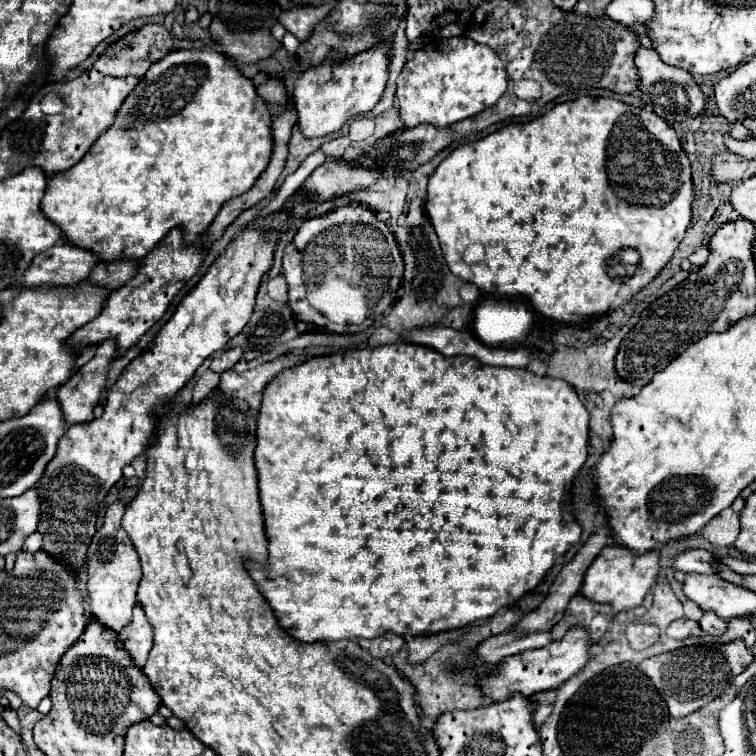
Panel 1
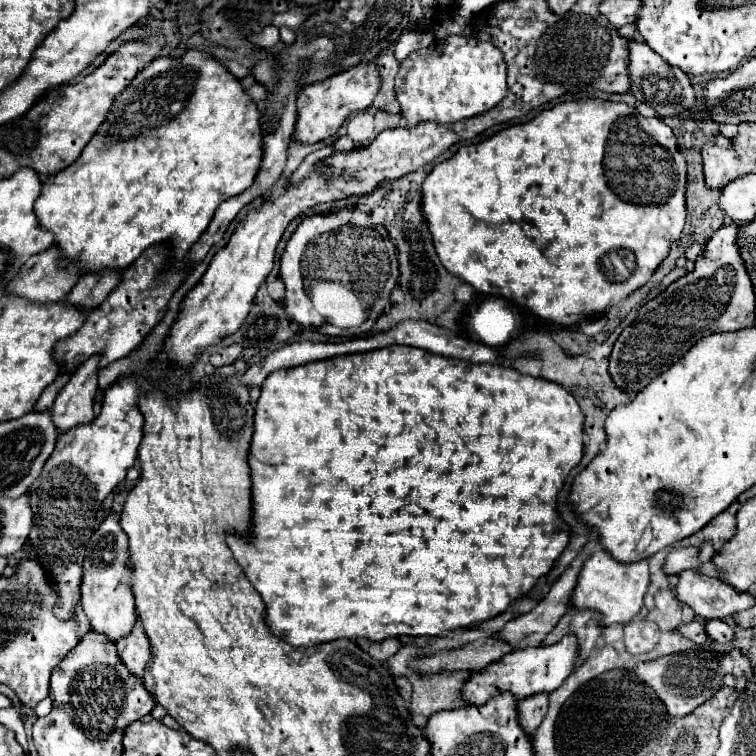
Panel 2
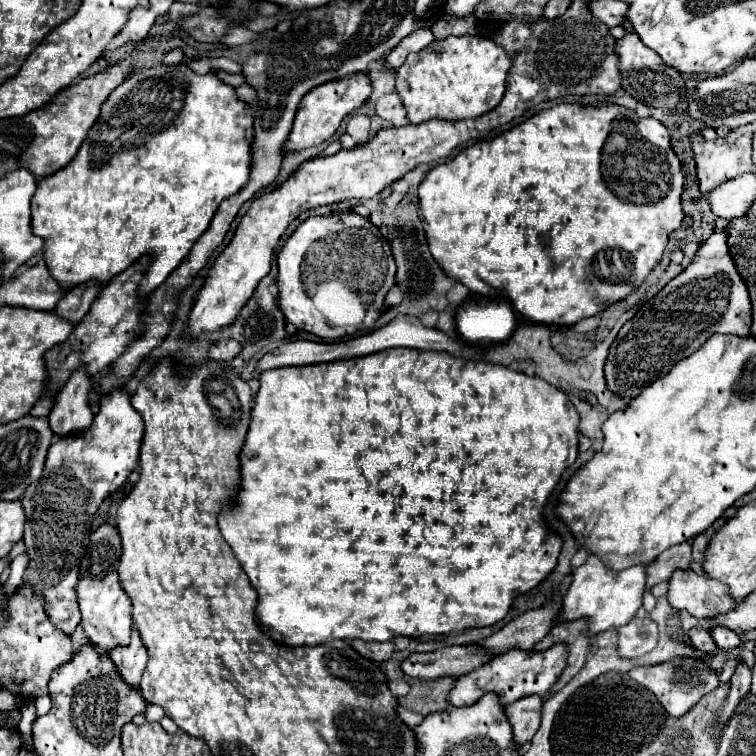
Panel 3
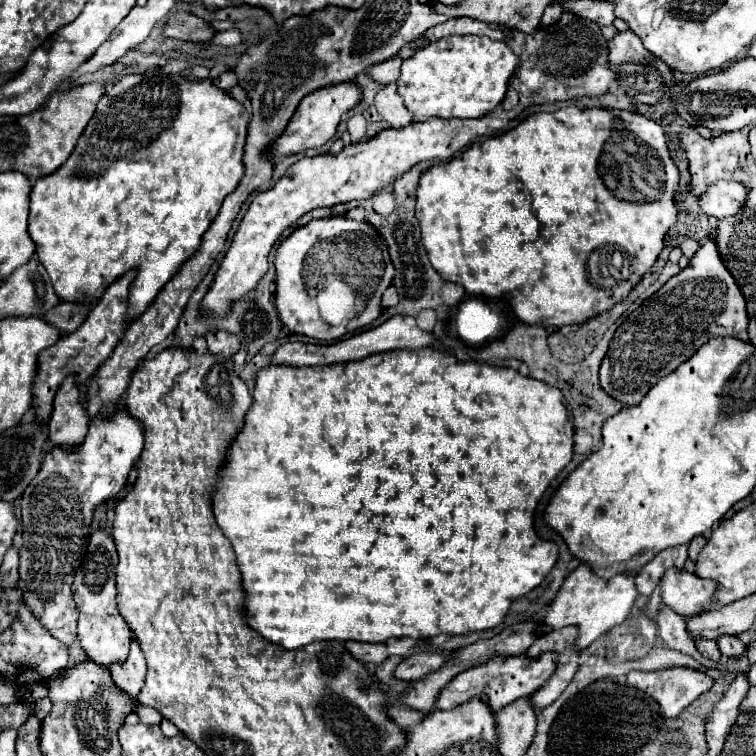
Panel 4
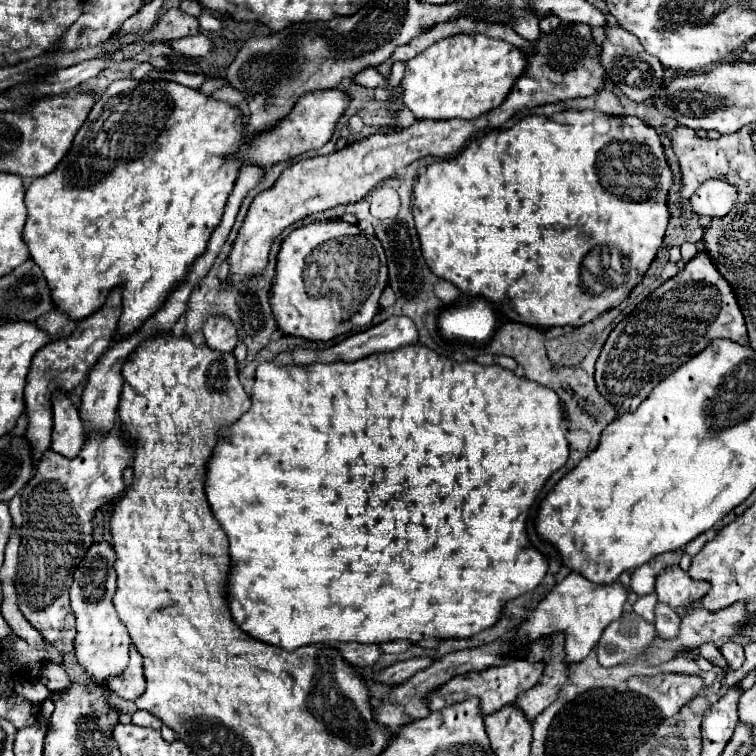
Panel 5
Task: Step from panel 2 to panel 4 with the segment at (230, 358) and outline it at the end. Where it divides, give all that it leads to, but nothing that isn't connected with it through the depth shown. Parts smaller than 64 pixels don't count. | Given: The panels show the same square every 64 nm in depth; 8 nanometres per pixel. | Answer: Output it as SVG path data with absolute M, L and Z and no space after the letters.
M216 330L206 334L208 342L208 352L212 354L224 354L224 356L234 356L240 350L240 340L236 334L230 334L226 330Z

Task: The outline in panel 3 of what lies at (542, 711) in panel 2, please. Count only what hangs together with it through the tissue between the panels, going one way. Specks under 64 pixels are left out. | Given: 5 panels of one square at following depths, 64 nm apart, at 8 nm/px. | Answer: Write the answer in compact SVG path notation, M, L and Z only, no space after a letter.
M524 696L504 708L504 714L512 726L512 742L516 748L522 748L532 740L540 726L540 696Z

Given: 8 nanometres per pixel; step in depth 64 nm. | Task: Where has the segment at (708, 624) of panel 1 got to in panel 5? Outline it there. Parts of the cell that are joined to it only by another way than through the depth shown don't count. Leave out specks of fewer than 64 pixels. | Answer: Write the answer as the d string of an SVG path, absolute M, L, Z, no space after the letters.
M726 642L720 646L720 652L724 654L724 658L728 660L728 666L732 670L738 670L742 664L744 664L744 650L740 644L736 642Z

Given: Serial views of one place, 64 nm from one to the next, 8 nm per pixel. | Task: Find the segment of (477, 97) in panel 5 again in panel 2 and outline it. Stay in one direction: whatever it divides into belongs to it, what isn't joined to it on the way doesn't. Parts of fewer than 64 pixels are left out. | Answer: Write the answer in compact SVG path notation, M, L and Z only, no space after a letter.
M448 36L444 40L434 40L428 48L420 48L412 52L396 74L396 98L402 106L402 114L408 126L416 126L420 122L432 120L440 124L460 122L472 116L478 116L490 108L494 108L506 96L506 62L504 54L492 44L476 40L474 36Z

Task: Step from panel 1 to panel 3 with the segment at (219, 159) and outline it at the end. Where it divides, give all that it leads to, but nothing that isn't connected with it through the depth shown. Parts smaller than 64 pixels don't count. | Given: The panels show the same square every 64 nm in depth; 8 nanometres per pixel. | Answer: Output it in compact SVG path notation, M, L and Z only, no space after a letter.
M158 64L154 68L146 68L146 70L138 70L134 74L130 74L118 88L114 88L110 92L110 96L102 102L100 108L100 116L94 122L94 126L88 130L78 154L70 160L68 166L60 168L58 172L54 172L52 176L46 176L38 182L36 194L32 196L32 232L36 236L40 236L44 240L44 260L48 264L48 270L52 274L52 278L66 290L78 286L78 284L86 284L86 282L96 282L100 286L108 284L116 274L124 272L130 264L134 264L136 260L140 260L142 256L152 256L152 262L148 266L148 274L146 278L140 282L138 294L140 298L146 298L150 292L154 292L172 270L178 268L178 264L188 256L188 252L192 250L194 242L202 236L202 232L208 228L212 216L216 214L220 202L232 194L236 194L250 178L250 160L252 160L252 110L248 104L244 104L242 100L238 100L236 92L232 86L226 86L216 72L210 74L194 74L186 64L178 64L178 66L164 66Z

